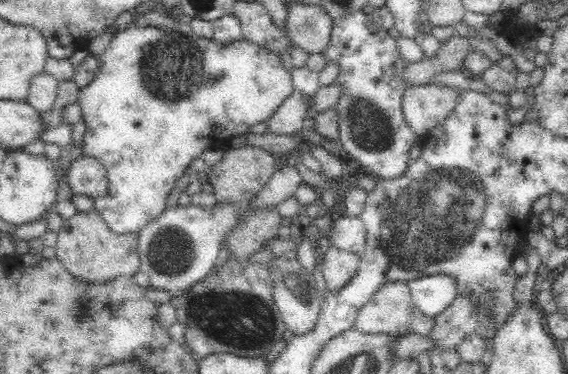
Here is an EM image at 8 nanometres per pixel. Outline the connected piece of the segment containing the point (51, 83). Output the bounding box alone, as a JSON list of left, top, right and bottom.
[25,72,59,114]

